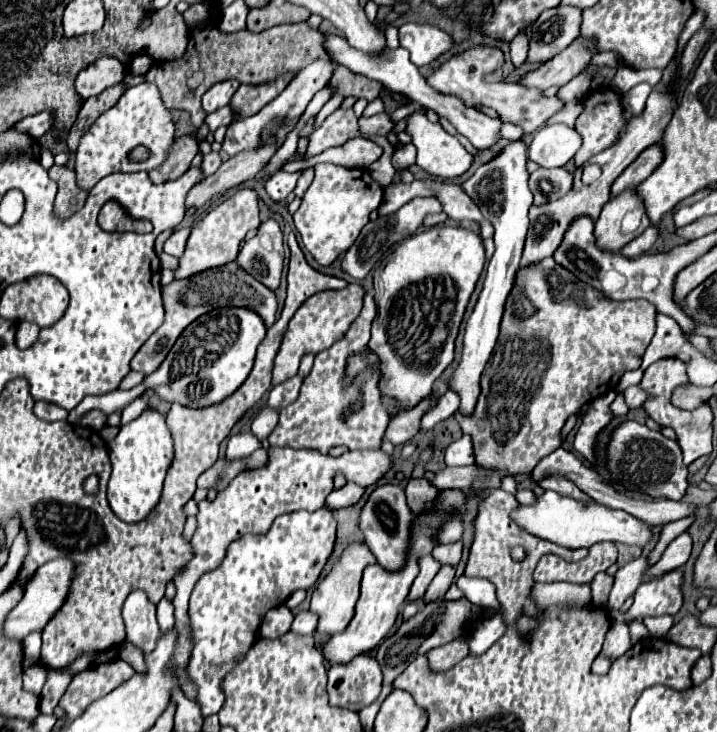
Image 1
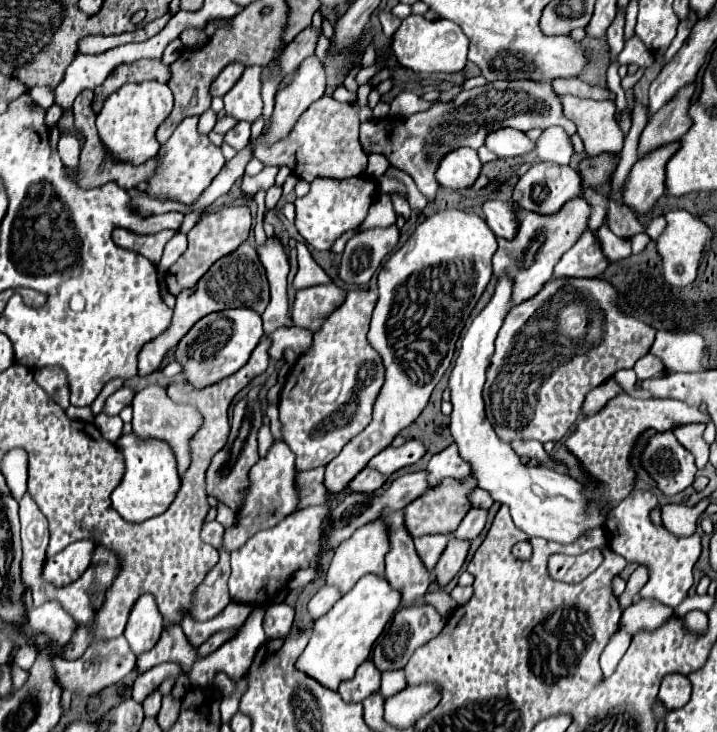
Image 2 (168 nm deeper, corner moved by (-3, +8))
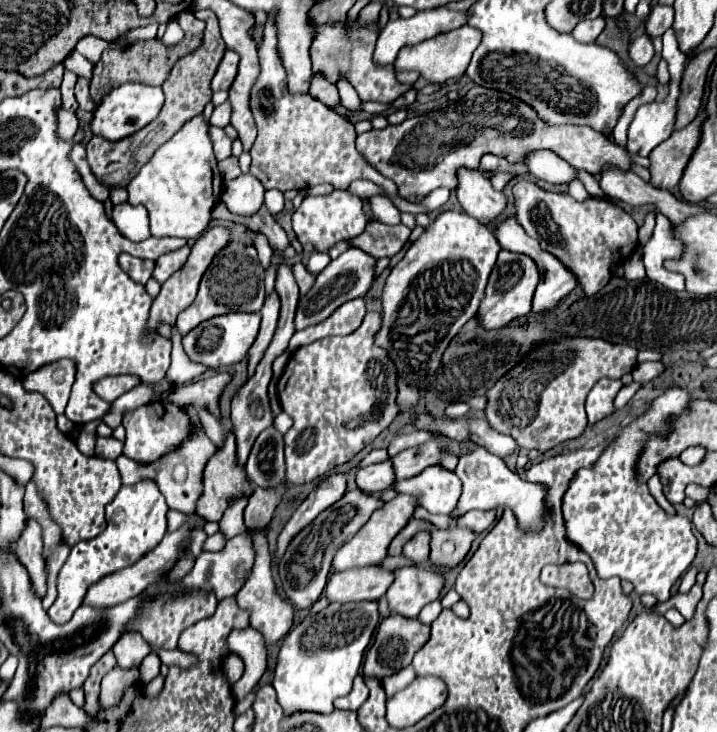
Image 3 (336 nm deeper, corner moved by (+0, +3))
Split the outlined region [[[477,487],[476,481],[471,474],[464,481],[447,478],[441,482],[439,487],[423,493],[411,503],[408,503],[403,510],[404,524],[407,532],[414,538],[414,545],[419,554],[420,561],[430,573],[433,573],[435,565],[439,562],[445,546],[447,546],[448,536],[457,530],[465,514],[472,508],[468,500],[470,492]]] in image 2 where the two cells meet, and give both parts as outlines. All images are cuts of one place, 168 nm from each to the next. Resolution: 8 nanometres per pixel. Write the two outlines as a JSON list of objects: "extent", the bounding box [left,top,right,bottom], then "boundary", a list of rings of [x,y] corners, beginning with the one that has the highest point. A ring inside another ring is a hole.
[{"extent":[403,474,477,538],"boundary":[[[471,474],[464,481],[452,480],[447,478],[441,482],[439,487],[423,493],[411,503],[408,503],[403,510],[404,524],[407,532],[412,538],[424,537],[432,534],[452,535],[457,530],[465,514],[472,508],[468,500],[470,492],[477,487],[476,481]]]},{"extent":[414,534,448,573],"boundary":[[[442,534],[426,535],[414,538],[414,545],[419,554],[420,561],[430,573],[433,573],[435,565],[439,562],[445,546],[447,546],[448,536]]]}]

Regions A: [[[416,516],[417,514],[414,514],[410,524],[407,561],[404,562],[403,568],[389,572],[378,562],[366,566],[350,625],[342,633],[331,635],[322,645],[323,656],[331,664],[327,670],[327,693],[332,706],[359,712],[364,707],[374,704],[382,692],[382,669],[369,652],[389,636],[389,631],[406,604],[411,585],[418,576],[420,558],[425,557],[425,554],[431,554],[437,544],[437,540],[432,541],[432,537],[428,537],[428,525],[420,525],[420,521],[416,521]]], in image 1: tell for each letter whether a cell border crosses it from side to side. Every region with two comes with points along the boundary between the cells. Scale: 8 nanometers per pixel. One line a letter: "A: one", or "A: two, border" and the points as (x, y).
A: two, border (368, 652), (361, 652), (346, 663), (331, 664)

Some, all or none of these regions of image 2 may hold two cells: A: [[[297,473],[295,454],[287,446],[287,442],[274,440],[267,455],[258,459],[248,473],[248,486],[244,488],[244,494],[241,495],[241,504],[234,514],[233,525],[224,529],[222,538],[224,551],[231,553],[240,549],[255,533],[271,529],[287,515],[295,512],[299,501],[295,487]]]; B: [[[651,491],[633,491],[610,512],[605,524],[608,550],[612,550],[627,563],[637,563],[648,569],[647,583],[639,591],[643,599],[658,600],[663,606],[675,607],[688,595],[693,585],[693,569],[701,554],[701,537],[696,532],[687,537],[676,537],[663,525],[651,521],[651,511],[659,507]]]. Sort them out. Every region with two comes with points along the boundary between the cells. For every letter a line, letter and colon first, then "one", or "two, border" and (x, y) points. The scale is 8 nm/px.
A: one
B: one

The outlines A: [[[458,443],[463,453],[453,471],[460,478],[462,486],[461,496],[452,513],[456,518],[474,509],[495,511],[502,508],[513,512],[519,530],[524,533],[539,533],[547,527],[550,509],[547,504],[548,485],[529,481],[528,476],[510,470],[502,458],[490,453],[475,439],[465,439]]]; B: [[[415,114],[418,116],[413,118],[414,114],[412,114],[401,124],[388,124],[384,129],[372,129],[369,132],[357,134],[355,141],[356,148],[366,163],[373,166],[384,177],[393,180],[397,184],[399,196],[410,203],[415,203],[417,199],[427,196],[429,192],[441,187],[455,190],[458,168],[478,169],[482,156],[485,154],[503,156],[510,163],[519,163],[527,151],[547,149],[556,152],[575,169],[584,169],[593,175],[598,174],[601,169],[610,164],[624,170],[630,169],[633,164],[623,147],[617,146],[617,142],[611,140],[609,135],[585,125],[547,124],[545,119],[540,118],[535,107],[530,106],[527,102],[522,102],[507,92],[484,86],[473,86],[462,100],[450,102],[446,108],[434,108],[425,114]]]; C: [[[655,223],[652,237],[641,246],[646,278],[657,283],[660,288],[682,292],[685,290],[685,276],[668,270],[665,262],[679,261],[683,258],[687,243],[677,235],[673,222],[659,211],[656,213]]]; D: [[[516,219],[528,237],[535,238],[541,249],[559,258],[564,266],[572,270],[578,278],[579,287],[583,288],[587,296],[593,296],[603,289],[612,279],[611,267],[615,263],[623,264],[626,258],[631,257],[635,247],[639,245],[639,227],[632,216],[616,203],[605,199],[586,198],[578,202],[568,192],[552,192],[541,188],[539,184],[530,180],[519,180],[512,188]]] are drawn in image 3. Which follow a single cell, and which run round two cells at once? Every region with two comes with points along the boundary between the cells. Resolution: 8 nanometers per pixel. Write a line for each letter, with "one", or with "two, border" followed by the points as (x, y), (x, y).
A: one
B: one
C: one
D: one

